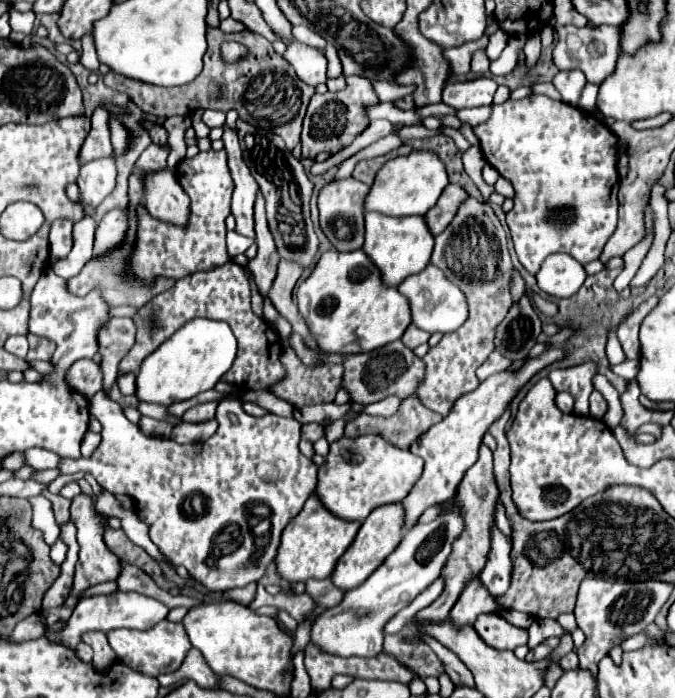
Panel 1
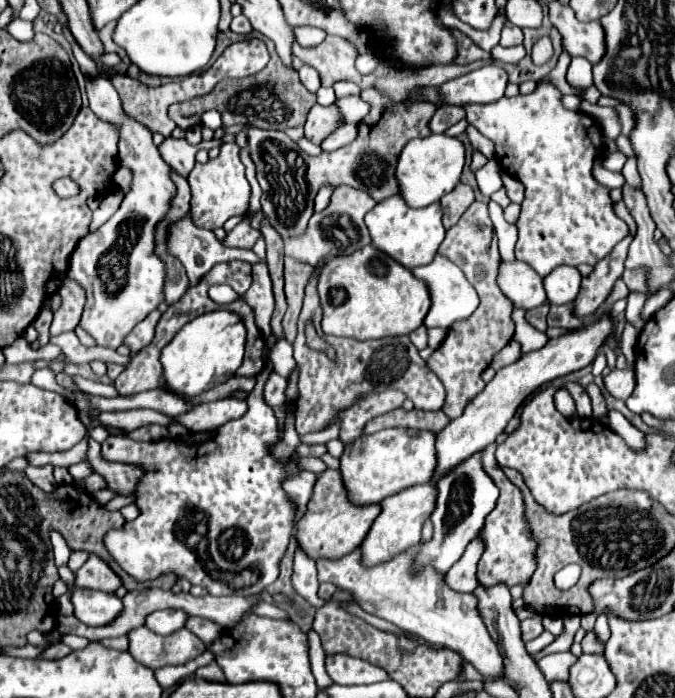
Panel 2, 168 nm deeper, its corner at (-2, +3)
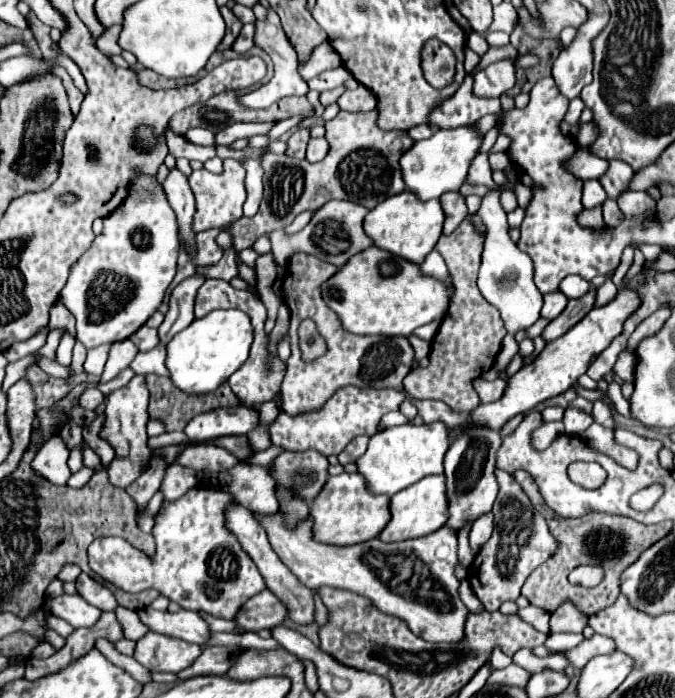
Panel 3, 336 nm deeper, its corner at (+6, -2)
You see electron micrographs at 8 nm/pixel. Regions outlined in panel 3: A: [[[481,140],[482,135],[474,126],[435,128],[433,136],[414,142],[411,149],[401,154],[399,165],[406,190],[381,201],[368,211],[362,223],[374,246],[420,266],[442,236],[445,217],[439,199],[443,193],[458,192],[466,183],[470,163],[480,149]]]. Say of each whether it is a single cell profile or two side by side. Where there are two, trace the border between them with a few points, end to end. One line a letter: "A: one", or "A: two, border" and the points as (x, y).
A: two, border (406, 190), (408, 189), (419, 200), (438, 199)

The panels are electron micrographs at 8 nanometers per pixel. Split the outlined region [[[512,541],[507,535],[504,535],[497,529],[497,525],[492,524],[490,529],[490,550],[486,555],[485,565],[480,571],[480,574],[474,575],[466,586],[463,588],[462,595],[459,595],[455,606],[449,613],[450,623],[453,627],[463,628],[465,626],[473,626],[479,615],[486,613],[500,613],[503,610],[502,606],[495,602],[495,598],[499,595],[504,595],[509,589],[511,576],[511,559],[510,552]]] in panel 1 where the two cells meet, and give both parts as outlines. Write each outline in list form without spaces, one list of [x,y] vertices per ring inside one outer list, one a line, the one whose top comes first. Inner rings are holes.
[[[492,524],[490,529],[490,550],[486,555],[485,565],[480,571],[480,582],[493,598],[504,595],[509,589],[511,576],[510,552],[512,541]]]
[[[478,574],[467,581],[462,595],[459,595],[449,613],[448,620],[453,627],[463,628],[473,626],[479,615],[500,613],[502,610],[502,606],[495,602],[495,598],[480,582],[480,574]]]

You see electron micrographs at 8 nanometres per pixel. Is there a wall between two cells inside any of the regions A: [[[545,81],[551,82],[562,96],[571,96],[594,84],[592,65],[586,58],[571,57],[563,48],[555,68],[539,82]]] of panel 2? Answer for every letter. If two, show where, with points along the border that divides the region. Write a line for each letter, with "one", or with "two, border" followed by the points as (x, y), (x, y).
A: two, border (572, 57), (565, 73), (565, 80), (575, 91)

